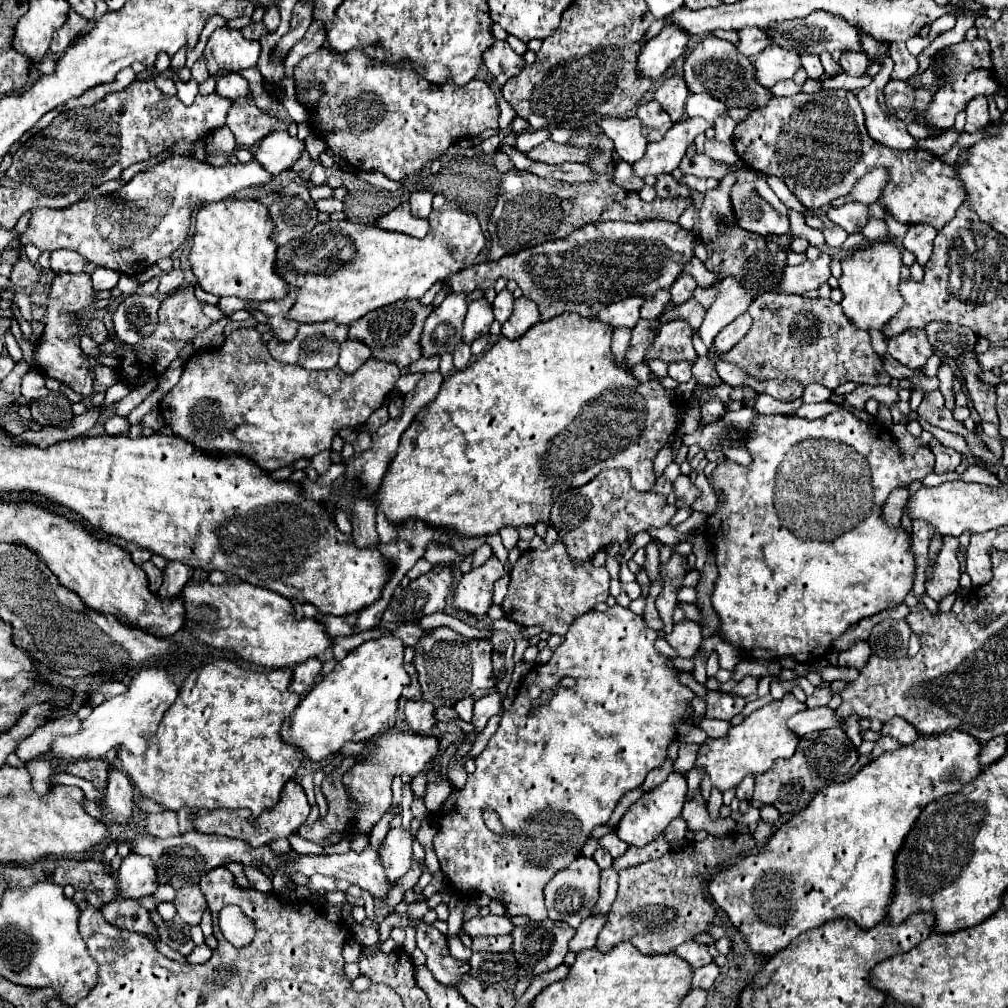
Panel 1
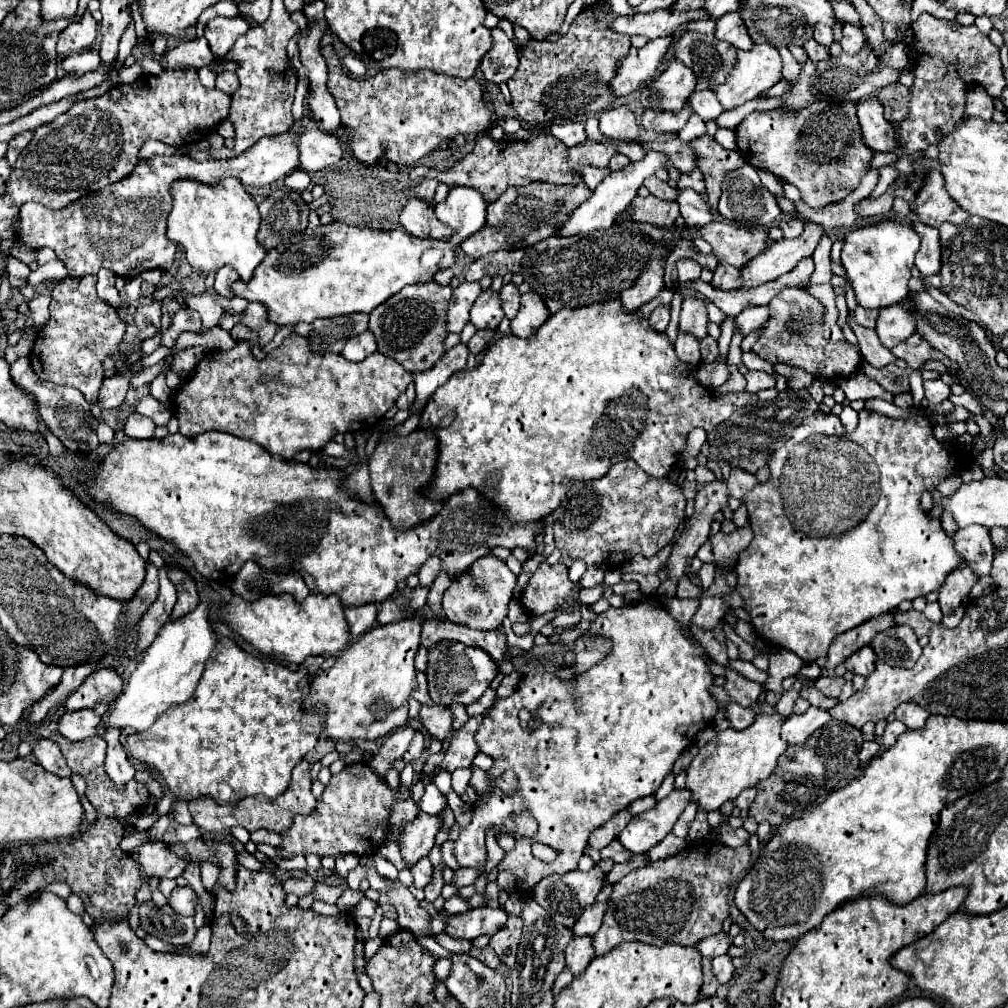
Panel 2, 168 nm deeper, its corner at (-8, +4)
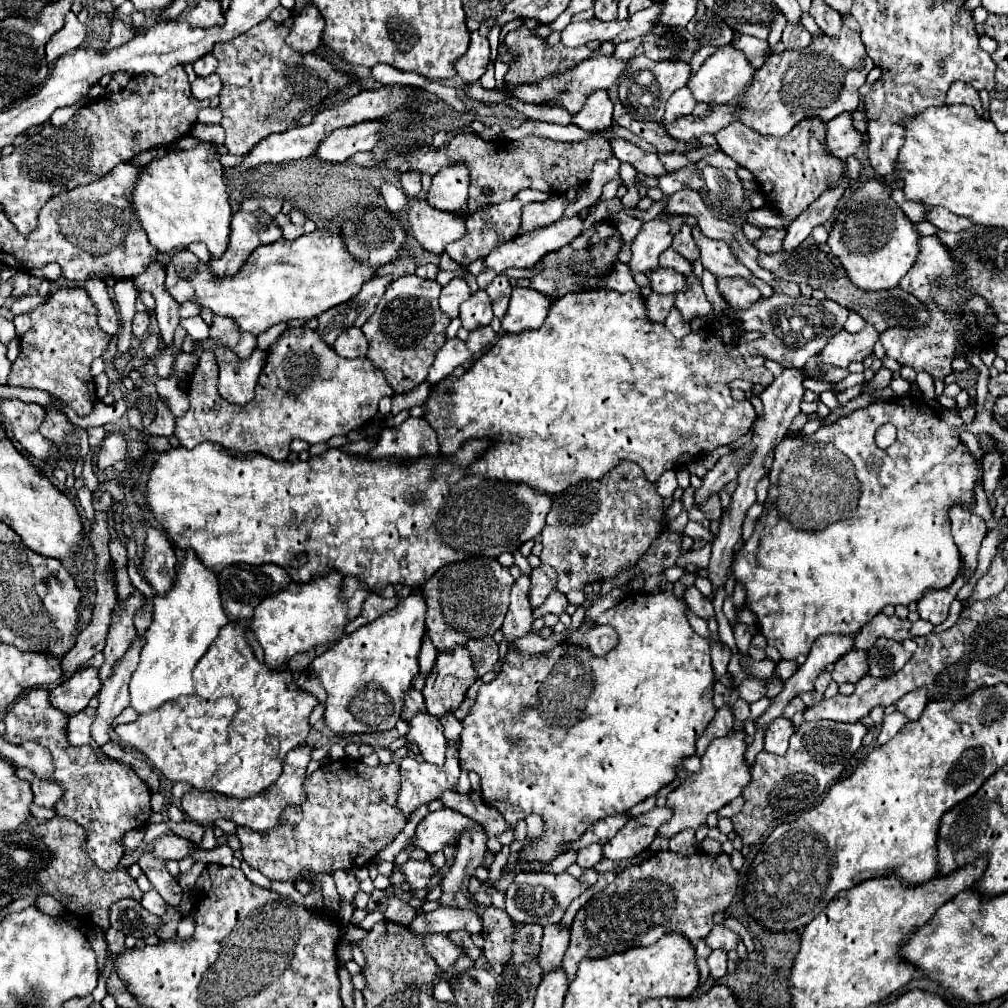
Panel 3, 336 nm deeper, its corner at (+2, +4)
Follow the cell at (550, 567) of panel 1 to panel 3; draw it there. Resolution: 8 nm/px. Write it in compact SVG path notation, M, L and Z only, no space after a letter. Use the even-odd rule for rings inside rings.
M541 564L539 568L533 568L531 594L529 594L531 606L539 608L545 602L545 598L551 594L551 590L555 590L555 584L557 584L557 574L555 574L555 570L551 570L551 566Z

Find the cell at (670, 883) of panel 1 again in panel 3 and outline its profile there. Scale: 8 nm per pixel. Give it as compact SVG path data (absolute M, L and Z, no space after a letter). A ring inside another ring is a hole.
M657 852L651 858L647 858L639 866L629 866L623 872L617 874L613 884L609 884L603 892L595 894L587 906L583 906L573 924L571 924L571 940L569 948L563 956L563 970L567 974L567 980L571 982L575 978L577 966L581 958L605 958L617 952L625 952L635 946L649 946L655 944L663 934L669 932L681 932L691 942L705 938L713 928L713 914L717 910L725 910L731 900L735 898L739 890L739 874L731 868L729 856L721 854L715 860L709 860L703 852L695 852L689 858L683 858L675 852Z

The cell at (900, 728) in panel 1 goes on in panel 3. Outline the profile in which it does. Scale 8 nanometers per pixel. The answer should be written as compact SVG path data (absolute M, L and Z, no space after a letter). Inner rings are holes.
M919 688L919 690L913 690L913 692L905 694L895 706L897 706L897 710L903 712L909 720L917 720L917 718L921 716L925 704L927 704L927 690Z

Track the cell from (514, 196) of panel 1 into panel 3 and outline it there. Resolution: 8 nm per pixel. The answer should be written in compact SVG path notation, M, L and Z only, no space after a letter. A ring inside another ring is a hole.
M521 190L515 198L511 198L507 202L499 202L495 206L487 206L483 210L477 210L467 220L467 234L465 234L467 240L461 238L461 240L449 244L445 252L451 256L451 260L455 260L461 266L469 266L477 258L485 258L493 248L501 246L503 242L507 242L509 238L513 238L517 234L519 224L521 224L521 208L529 202L541 200L541 196L543 196L543 192L539 192L539 190Z

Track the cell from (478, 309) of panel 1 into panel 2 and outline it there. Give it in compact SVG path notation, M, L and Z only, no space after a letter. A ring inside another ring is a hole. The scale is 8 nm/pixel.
M493 290L481 292L471 308L471 324L477 330L497 330L503 318L505 314L501 310L499 294Z

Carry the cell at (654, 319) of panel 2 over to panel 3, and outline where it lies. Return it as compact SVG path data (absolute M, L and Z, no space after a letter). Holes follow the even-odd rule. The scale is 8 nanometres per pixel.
M651 292L651 296L647 298L647 312L649 312L649 320L653 322L663 322L669 314L669 310L675 304L675 296L671 294L657 294Z

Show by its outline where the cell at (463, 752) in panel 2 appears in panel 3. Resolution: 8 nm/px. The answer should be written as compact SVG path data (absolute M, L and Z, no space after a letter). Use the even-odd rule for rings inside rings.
M449 744L443 766L425 761L419 763L413 756L405 756L401 760L401 788L397 796L397 808L409 820L409 816L421 804L441 800L445 790L455 790L459 772L459 752L455 744Z

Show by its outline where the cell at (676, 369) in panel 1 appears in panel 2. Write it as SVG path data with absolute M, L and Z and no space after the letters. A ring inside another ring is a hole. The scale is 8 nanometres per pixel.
M679 332L677 342L675 342L675 352L677 352L679 360L685 364L691 364L691 366L699 364L701 362L700 342L695 336Z

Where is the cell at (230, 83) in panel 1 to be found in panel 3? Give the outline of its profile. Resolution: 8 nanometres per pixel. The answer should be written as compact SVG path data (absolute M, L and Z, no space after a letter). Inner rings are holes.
M211 74L211 76L205 76L205 78L197 78L195 82L191 82L191 94L197 100L219 96L219 92L221 92L221 80L217 78L217 74Z

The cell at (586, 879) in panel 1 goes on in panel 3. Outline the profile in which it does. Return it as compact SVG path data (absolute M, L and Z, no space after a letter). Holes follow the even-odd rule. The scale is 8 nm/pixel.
M519 872L505 892L505 912L515 924L529 924L529 922L535 922L541 926L557 924L563 918L567 906L583 892L585 892L585 886L567 872L563 874Z

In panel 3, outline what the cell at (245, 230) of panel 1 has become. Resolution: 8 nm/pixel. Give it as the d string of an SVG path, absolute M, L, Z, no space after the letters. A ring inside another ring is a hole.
M199 144L183 152L167 152L163 158L145 164L131 192L131 210L157 250L185 250L193 242L203 242L211 256L219 258L227 250L233 214L223 184L223 166L215 148Z

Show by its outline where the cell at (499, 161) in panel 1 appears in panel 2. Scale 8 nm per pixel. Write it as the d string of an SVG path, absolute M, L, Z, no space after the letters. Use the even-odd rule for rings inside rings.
M483 136L471 154L467 154L461 162L457 162L453 168L441 172L437 176L439 182L453 184L453 186L473 186L477 188L487 202L493 202L499 198L509 186L527 186L529 182L541 180L551 184L577 184L581 182L579 176L571 174L575 168L593 164L593 166L607 166L611 156L615 154L613 144L601 144L593 140L585 140L579 146L567 148L561 140L555 136L539 136L525 142L513 142L513 140L501 140L495 142L491 136Z

